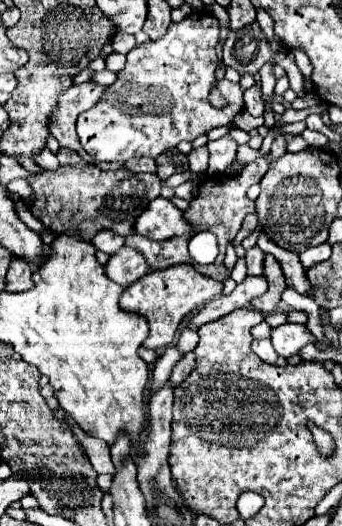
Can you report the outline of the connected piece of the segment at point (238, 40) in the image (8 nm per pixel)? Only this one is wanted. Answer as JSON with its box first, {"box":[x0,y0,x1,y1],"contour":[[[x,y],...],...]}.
{"box":[223,20,303,96],"contour":[[[257,20],[233,34],[229,32],[223,48],[223,62],[235,68],[239,74],[257,74],[267,62],[279,64],[285,68],[291,88],[297,92],[297,96],[303,96],[303,76],[295,66],[293,54],[273,54]]]}

